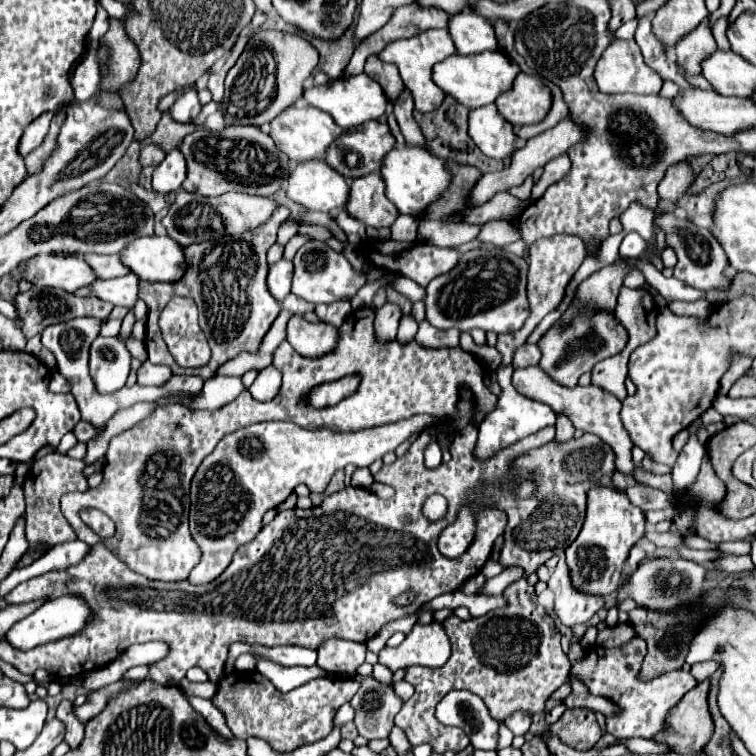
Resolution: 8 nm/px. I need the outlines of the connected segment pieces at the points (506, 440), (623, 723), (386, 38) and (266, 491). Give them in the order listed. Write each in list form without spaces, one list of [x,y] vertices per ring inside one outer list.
[[[501,366],[495,370],[497,372],[497,380],[499,380],[499,386],[501,386],[501,394],[499,394],[499,400],[497,400],[497,408],[493,410],[493,414],[489,414],[483,424],[479,426],[479,440],[477,440],[477,458],[483,458],[483,456],[491,456],[491,452],[497,452],[499,448],[505,448],[509,444],[515,444],[517,440],[529,436],[529,434],[535,434],[537,430],[545,428],[545,426],[553,426],[555,424],[555,412],[543,404],[543,402],[537,402],[537,400],[529,400],[527,396],[521,396],[513,384],[511,384],[511,372],[513,372],[513,366]]]
[[[635,636],[617,648],[603,648],[603,646],[589,648],[583,658],[579,658],[571,664],[573,678],[579,678],[593,696],[605,696],[619,708],[619,714],[605,718],[607,730],[615,738],[637,738],[637,736],[651,738],[651,736],[655,736],[659,730],[663,730],[669,708],[673,708],[673,704],[677,704],[677,700],[681,700],[685,692],[689,692],[691,688],[697,686],[695,678],[689,672],[679,674],[681,670],[663,674],[663,678],[655,678],[651,682],[641,682],[637,678],[637,672],[641,668],[645,652],[647,652],[645,640]]]
[[[413,2],[413,4],[397,8],[381,30],[377,30],[373,36],[369,36],[365,42],[361,42],[355,48],[345,68],[345,76],[361,74],[365,60],[373,54],[379,54],[381,48],[387,46],[389,42],[399,40],[399,38],[417,36],[419,32],[429,30],[429,28],[447,28],[447,22],[449,22],[449,14],[435,6],[423,8],[417,2]]]
[[[417,414],[397,424],[367,428],[357,432],[305,430],[293,422],[261,422],[227,434],[213,454],[209,454],[191,482],[191,534],[201,548],[201,562],[191,570],[191,584],[207,584],[215,580],[229,564],[235,550],[251,542],[261,530],[263,514],[277,508],[299,484],[305,484],[311,494],[325,492],[333,472],[347,464],[369,466],[383,454],[395,450],[413,432],[439,422],[429,414]]]

